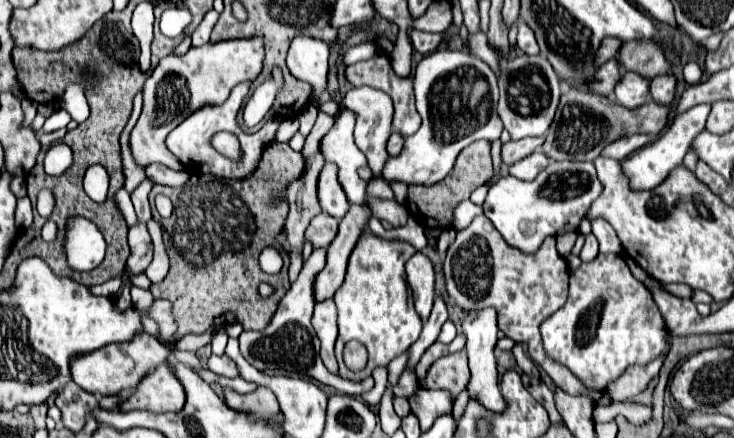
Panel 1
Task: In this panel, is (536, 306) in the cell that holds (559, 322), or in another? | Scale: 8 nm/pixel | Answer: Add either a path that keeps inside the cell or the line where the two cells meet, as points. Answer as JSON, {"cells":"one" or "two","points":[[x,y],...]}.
{"cells":"two","points":[[570,271],[569,297],[562,308],[551,314],[551,317],[541,324],[540,333],[546,353],[552,359],[570,368],[575,375]]}

